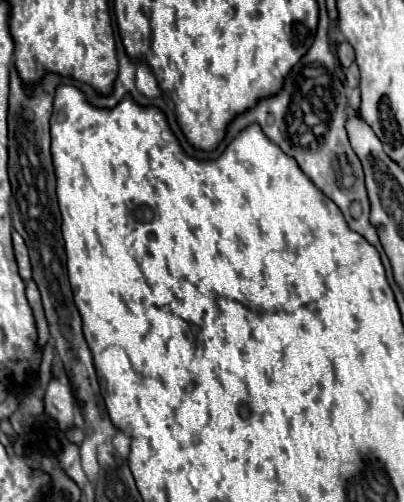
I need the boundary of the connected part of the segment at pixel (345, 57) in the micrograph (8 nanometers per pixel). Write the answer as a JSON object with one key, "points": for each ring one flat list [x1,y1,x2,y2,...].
{"points":[[342,40,340,46,338,46,338,60,340,60,340,64,344,68,348,68,354,62,354,50,352,50,352,46,346,40]]}

